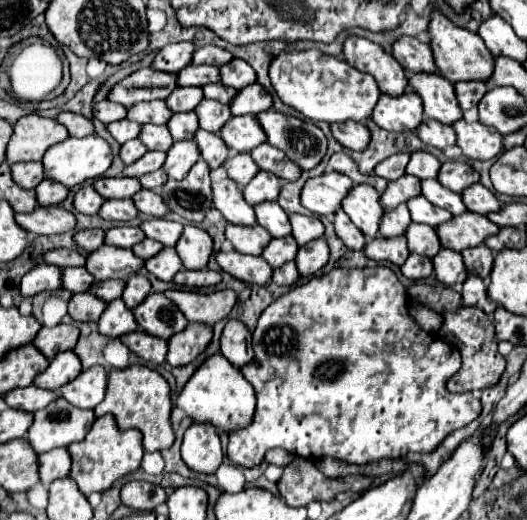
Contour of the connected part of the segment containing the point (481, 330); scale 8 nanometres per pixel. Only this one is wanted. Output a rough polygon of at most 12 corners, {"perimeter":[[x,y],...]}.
{"perimeter":[[413,284],[409,296],[445,318],[439,338],[463,366],[449,392],[495,386],[505,370],[495,326],[451,288]]}

